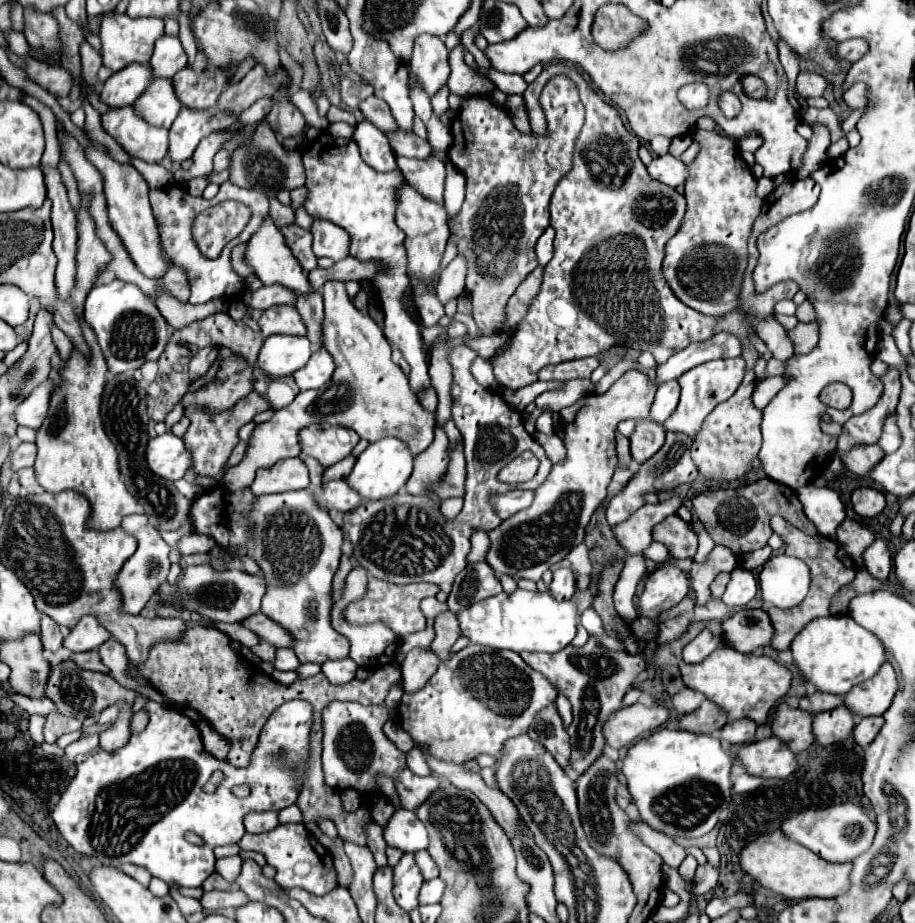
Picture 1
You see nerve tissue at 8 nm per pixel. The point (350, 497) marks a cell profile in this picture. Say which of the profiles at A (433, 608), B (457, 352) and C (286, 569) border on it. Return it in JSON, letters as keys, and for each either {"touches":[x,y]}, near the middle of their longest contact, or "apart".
{"A":"apart","B":{"touches":[354,508]},"C":{"touches":[317,504]}}

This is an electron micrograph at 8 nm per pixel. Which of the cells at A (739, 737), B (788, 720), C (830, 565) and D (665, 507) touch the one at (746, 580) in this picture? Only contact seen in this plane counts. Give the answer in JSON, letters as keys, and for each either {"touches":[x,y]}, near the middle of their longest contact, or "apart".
{"A":"apart","B":"apart","C":"apart","D":"apart"}

